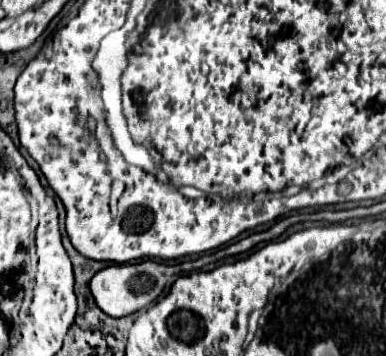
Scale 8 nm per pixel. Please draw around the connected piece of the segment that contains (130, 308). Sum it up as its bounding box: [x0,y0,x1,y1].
[89,259,199,317]

